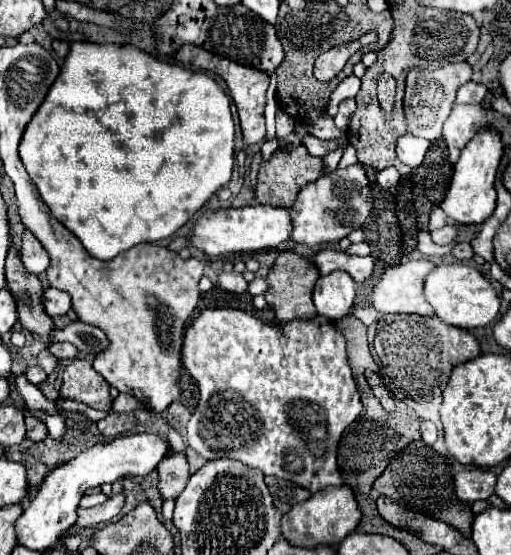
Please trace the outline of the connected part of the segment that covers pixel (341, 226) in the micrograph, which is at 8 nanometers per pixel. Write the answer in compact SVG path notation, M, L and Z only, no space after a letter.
M361 164L337 168L329 174L323 174L319 180L305 184L291 208L291 238L299 244L319 246L327 242L339 242L351 230L357 230L367 220L373 206L373 196L369 196L369 184L371 182L365 176L365 168Z

